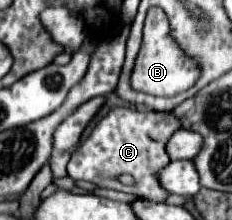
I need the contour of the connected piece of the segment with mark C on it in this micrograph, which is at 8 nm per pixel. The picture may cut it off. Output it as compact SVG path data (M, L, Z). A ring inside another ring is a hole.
M115 106L97 122L89 138L71 154L67 174L73 180L87 180L97 188L135 194L137 198L151 202L165 202L169 194L159 182L159 172L171 162L165 146L179 128L181 122L173 112L139 112L127 106ZM119 174L131 174L135 182L131 186L121 184L115 180Z

